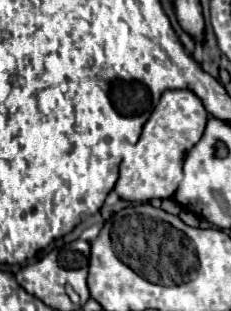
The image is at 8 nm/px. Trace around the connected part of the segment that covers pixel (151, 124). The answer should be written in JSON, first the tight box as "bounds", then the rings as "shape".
{"bounds":[115,89,209,201],"shape":[[[189,89],[165,91],[159,105],[153,109],[143,133],[133,147],[133,155],[123,157],[115,191],[125,201],[149,201],[153,197],[169,199],[183,179],[183,159],[187,151],[201,139],[209,119],[201,99]]]}

